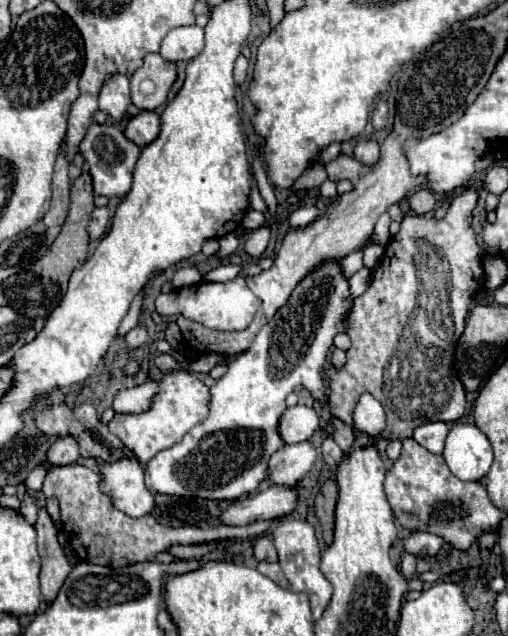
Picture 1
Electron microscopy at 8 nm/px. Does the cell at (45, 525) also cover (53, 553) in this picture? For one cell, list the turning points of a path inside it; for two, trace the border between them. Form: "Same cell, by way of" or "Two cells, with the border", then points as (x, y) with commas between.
Same cell, by way of (49, 539)

